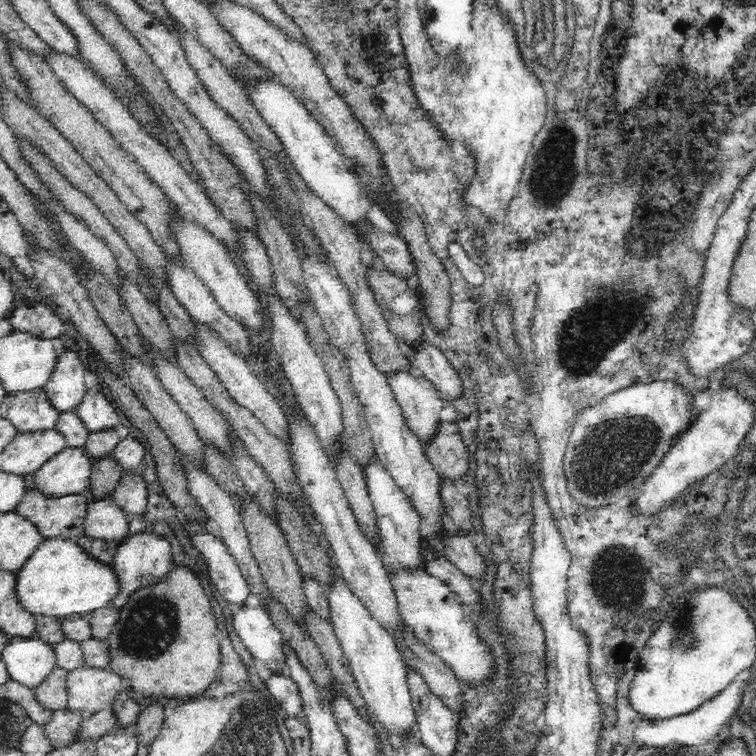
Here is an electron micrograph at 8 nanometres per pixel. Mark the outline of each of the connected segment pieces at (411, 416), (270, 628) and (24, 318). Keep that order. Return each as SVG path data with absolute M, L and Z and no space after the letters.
M409 372L394 373L387 378L395 399L402 407L408 430L422 443L422 452L437 434L442 410L442 396L425 377L416 377Z
M250 605L236 608L233 624L247 650L258 657L272 673L289 676L284 668L283 634L262 608Z
M23 300L9 317L11 331L30 332L46 340L59 338L64 334L64 323L56 318L44 303Z

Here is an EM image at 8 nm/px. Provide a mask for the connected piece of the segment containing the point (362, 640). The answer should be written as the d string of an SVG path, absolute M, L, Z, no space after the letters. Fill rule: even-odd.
M334 575L326 586L326 591L330 603L331 627L341 642L357 687L363 694L366 710L372 710L376 718L394 734L412 732L415 719L413 700L407 683L406 663L397 649L396 639L374 621L366 606L354 595L343 577Z

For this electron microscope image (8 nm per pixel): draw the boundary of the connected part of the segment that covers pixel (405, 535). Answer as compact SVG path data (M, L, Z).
M378 457L361 468L366 477L368 495L376 513L380 536L383 539L383 552L379 553L384 569L388 574L396 574L398 571L425 570L425 556L422 552L422 535L419 532L420 519L410 500L396 485L393 477L386 471Z

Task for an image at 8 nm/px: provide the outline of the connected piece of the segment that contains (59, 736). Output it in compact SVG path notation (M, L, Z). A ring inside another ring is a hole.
M65 707L54 711L50 720L43 725L52 749L69 746L78 734L82 719L84 718L79 710L68 710Z

